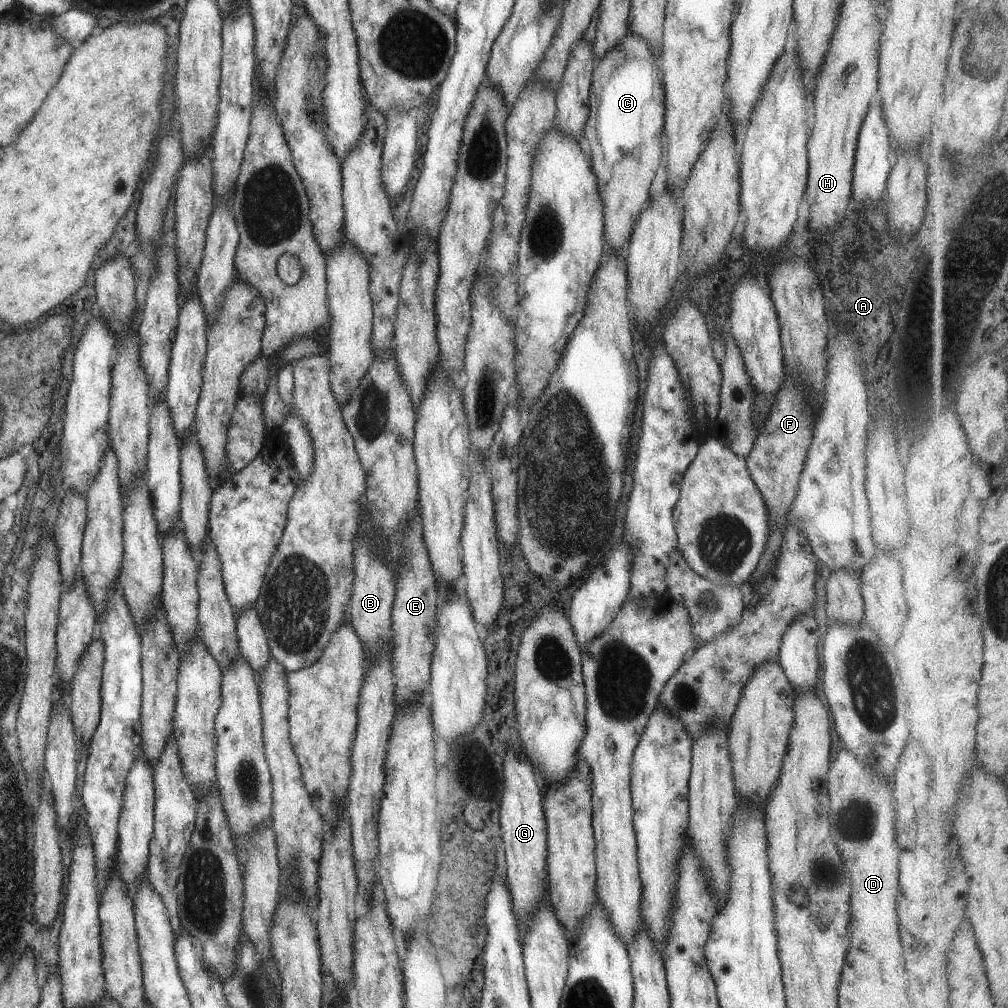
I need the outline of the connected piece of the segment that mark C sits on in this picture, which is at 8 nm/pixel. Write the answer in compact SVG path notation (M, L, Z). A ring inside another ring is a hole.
M629 31L595 63L592 72L583 142L602 202L603 238L611 253L619 253L625 241L628 242L639 213L649 201L647 189L661 162L659 138L663 128L664 93L658 77L658 60L648 44Z

